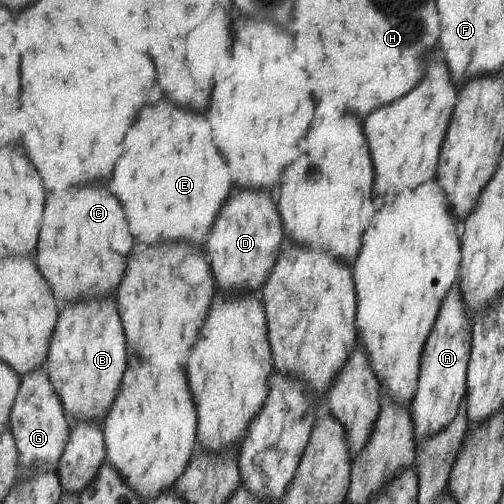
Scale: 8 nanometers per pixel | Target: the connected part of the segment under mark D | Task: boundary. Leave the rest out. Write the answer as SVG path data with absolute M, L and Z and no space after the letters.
M237 188L233 196L225 200L221 216L217 216L213 232L207 242L207 252L211 254L211 268L221 286L221 290L217 290L217 293L253 294L257 288L263 290L277 262L277 252L281 250L281 244L283 244L283 222L277 204L273 202L273 194L269 190Z

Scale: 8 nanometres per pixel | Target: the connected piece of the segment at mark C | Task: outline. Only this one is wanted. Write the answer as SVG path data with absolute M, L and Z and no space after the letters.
M85 184L81 190L79 186L69 186L53 192L47 200L37 264L53 284L57 300L87 302L85 298L111 294L119 286L125 274L125 258L133 244L135 238L129 232L123 206L111 190L103 184Z

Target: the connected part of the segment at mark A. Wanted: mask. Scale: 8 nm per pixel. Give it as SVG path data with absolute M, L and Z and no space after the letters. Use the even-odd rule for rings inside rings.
M459 283L453 284L449 296L441 304L436 327L433 328L421 363L420 383L417 387L417 400L412 402L411 416L415 424L415 444L421 440L443 432L459 414L461 402L468 392L468 366L473 348L473 323L467 314L465 298L459 290Z

